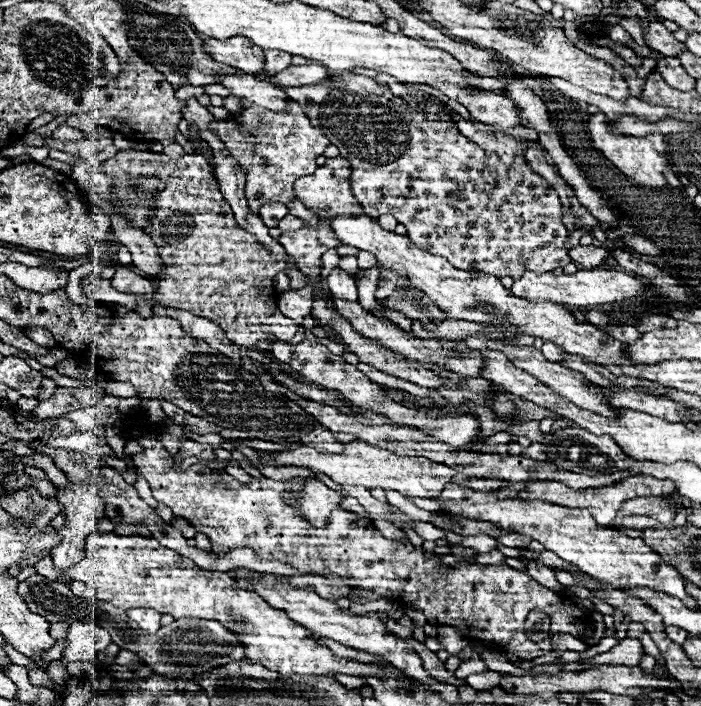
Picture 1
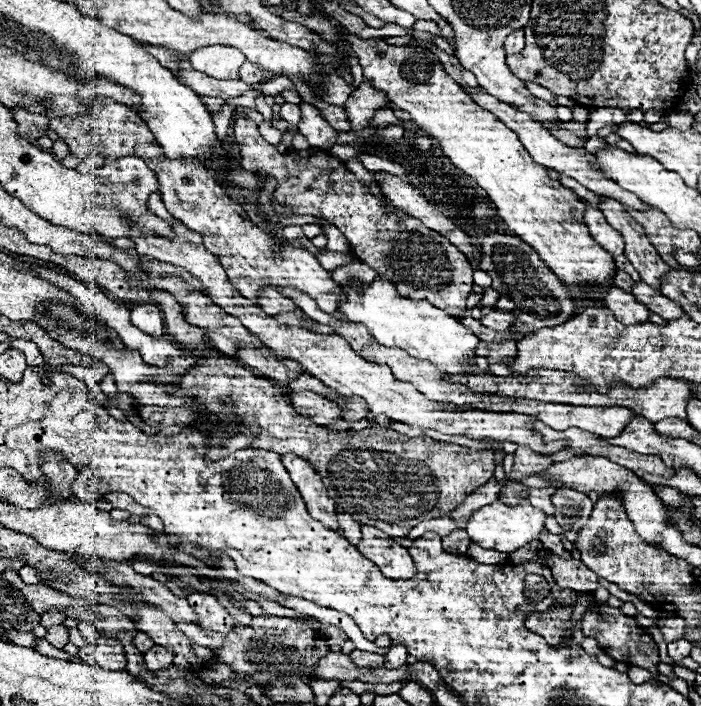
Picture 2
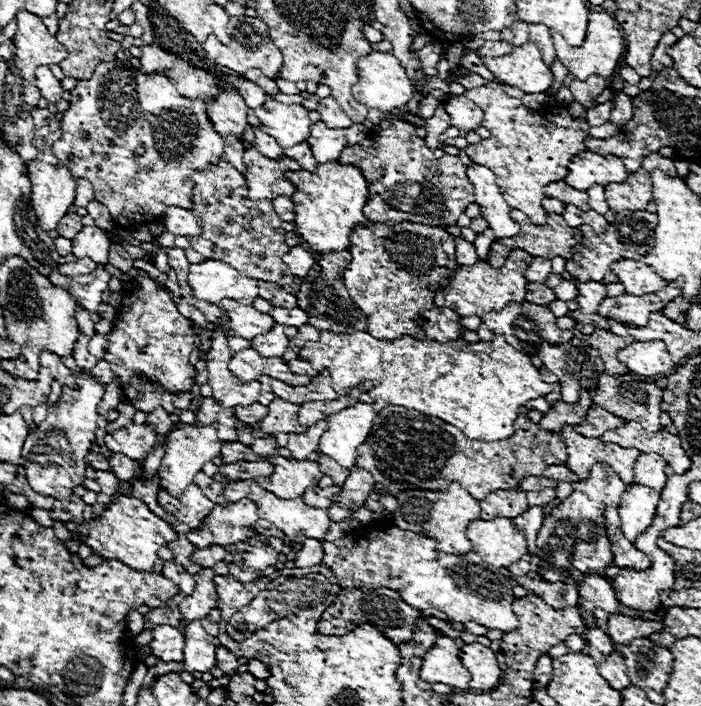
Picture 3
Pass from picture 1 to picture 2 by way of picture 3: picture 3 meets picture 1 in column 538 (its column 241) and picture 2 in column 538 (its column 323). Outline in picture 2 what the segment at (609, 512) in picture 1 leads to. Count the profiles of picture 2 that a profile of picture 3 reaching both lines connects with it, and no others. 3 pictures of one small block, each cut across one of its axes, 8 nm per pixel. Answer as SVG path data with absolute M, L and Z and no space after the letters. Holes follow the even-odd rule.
M496 500L494 504L488 504L472 514L472 520L468 520L466 532L470 540L478 542L482 548L492 548L492 550L510 554L516 548L522 548L524 544L538 540L540 532L544 530L544 520L546 520L546 514L534 508L528 500L522 500L518 506L506 506Z

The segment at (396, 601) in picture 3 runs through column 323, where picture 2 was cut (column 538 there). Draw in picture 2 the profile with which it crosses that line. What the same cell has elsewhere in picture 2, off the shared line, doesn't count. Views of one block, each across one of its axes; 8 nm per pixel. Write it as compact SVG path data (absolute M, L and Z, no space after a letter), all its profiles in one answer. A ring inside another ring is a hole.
M554 606L550 608L548 612L544 614L530 614L528 620L526 620L526 626L544 636L548 640L548 644L558 644L562 642L562 638L566 636L572 636L572 624L570 624L570 612L572 612L572 606Z

